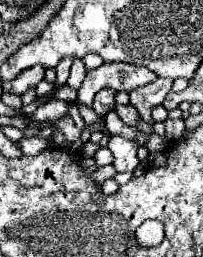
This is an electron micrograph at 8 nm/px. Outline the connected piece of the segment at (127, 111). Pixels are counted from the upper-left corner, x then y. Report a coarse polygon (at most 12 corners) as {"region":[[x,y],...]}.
{"region":[[116,105],[114,111],[126,125],[140,121],[132,105]]}

